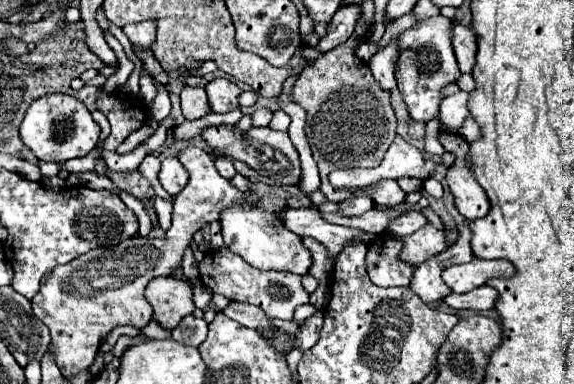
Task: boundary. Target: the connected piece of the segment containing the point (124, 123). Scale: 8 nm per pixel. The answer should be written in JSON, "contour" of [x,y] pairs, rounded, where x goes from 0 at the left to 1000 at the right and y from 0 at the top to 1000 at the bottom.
{"contour":[[[172,232],[169,242],[169,284],[190,310],[193,352],[179,372],[183,388],[200,388],[211,378],[232,341],[249,331],[260,310],[256,273],[239,247],[204,247]]]}

